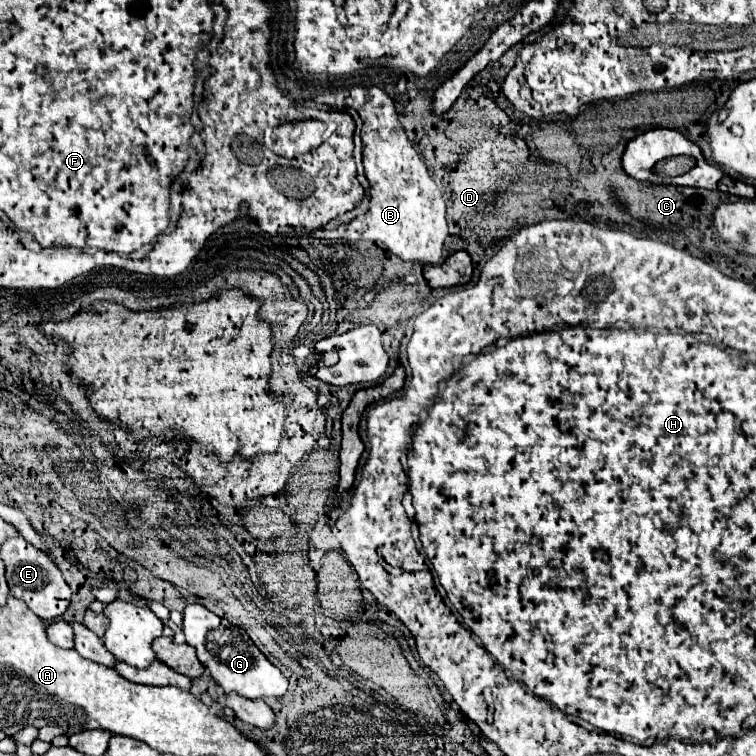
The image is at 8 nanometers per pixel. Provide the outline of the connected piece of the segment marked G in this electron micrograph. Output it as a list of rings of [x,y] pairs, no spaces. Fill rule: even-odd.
[[[188,604],[184,610],[184,624],[182,624],[186,644],[196,648],[198,660],[210,670],[210,676],[222,688],[224,694],[236,692],[242,698],[268,698],[268,696],[284,696],[288,690],[288,678],[276,668],[250,640],[250,636],[230,624],[226,618],[216,616],[214,612],[206,610],[202,604]]]

